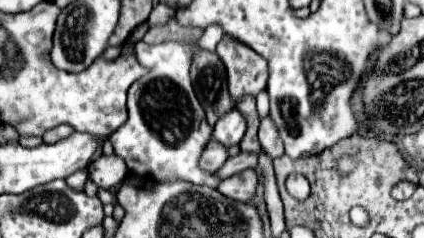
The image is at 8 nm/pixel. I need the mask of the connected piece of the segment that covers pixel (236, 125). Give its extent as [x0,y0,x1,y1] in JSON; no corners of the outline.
[213,109,245,147]

